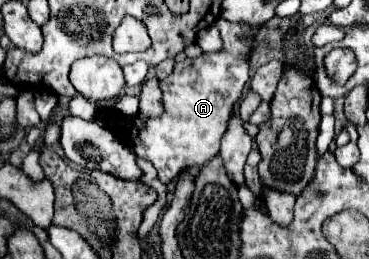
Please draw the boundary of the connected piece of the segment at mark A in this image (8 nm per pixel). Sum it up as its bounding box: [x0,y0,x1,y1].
[117,18,251,186]

